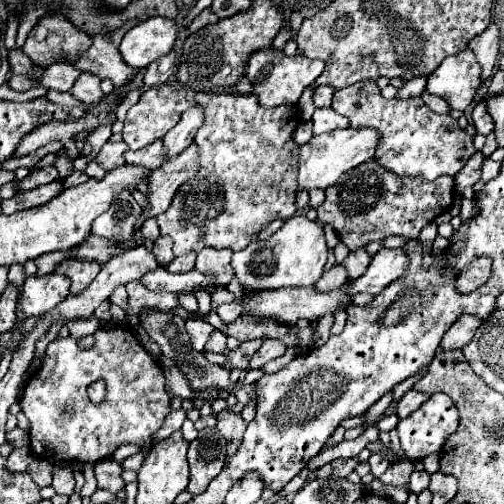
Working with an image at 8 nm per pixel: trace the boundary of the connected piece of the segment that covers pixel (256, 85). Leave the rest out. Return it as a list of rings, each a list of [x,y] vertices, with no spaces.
[[[267,47],[253,53],[247,65],[247,79],[253,85],[253,93],[259,97],[263,107],[277,107],[277,105],[295,105],[305,87],[309,87],[321,73],[325,63],[319,59],[307,59],[305,55],[287,57],[283,51]]]

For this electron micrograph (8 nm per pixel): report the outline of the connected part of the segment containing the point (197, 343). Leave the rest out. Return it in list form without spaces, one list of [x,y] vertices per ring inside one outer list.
[[[187,319],[187,333],[191,337],[191,347],[195,351],[203,351],[207,339],[211,337],[211,333],[215,331],[213,325],[209,325],[203,319]]]

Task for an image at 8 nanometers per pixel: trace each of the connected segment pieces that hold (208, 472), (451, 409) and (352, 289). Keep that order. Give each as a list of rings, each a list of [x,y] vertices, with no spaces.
[[[201,429],[197,439],[191,443],[187,459],[191,467],[191,481],[187,491],[199,495],[207,489],[211,479],[215,479],[225,465],[227,439],[217,429]]]
[[[433,393],[427,403],[423,403],[415,413],[411,413],[411,417],[399,421],[399,439],[405,455],[411,461],[417,461],[431,453],[439,453],[445,437],[457,429],[457,423],[459,423],[459,413],[453,401],[445,393]]]
[[[379,249],[367,271],[349,283],[349,295],[359,291],[367,291],[371,295],[379,295],[391,281],[401,277],[407,269],[407,257],[401,249]]]

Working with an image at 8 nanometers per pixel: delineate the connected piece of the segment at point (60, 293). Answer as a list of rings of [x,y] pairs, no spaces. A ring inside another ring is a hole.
[[[49,273],[43,277],[31,275],[25,279],[21,293],[19,293],[19,307],[23,315],[35,315],[35,313],[47,313],[55,309],[65,297],[69,295],[69,281],[63,275]]]

